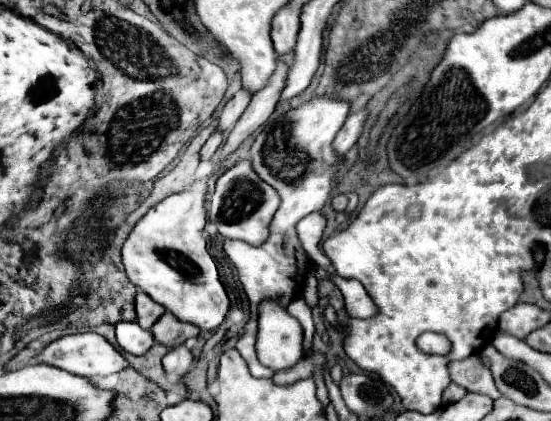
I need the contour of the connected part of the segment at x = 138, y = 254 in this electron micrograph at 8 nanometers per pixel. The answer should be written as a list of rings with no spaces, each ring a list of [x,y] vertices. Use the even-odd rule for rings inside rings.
[[[199,179],[189,191],[169,195],[149,209],[123,245],[123,265],[129,281],[155,297],[155,301],[179,321],[191,323],[203,331],[213,331],[223,323],[229,311],[229,297],[219,281],[215,261],[207,253],[207,241],[203,237],[205,189],[207,179]]]

